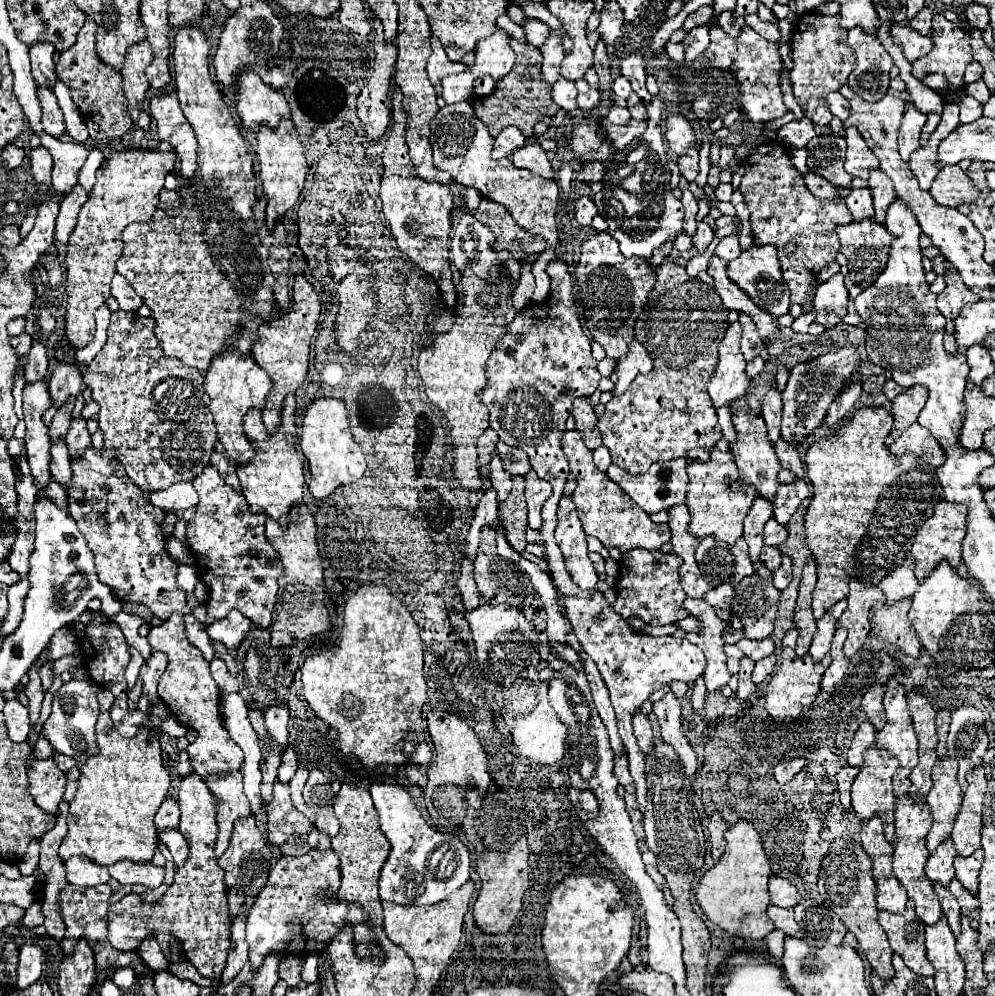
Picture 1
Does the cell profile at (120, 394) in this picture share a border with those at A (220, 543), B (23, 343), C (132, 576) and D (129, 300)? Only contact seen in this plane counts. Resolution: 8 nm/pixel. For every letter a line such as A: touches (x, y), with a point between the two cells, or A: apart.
A: touches (201, 471)
B: apart
C: touches (125, 469)
D: touches (128, 311)

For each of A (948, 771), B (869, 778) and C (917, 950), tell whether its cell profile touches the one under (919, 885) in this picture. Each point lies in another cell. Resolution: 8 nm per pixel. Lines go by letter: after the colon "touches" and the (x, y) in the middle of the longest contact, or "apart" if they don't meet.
A: touches (930, 825)
B: touches (894, 820)
C: touches (916, 913)

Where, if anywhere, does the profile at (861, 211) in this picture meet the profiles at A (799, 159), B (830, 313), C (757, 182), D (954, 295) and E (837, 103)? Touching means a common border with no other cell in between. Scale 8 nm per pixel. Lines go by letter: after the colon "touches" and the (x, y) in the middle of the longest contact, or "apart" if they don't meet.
A: apart
B: apart
C: touches (848, 208)
D: apart
E: apart

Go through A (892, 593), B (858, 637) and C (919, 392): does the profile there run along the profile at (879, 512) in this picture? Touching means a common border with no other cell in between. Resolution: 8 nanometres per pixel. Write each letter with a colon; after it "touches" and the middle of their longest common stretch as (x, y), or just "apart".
A: touches (893, 569)
B: touches (861, 583)
C: touches (892, 423)

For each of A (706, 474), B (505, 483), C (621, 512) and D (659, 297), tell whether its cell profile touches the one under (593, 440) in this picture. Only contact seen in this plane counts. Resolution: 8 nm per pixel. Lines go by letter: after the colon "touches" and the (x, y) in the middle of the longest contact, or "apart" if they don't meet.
A: apart
B: apart
C: touches (583, 440)
D: touches (600, 431)

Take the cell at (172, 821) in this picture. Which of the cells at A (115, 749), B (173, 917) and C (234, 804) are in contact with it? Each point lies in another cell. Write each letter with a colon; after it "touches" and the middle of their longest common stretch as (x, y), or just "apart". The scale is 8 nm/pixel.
A: touches (155, 814)
B: touches (180, 813)
C: apart

